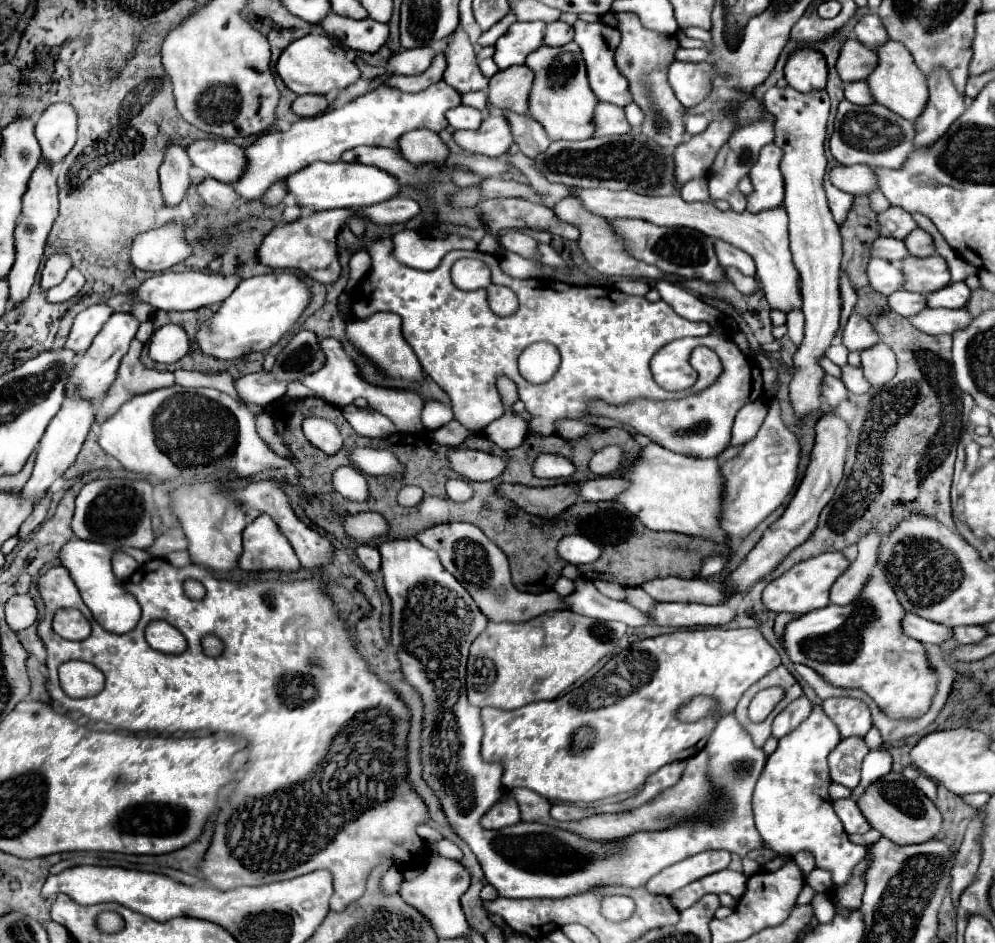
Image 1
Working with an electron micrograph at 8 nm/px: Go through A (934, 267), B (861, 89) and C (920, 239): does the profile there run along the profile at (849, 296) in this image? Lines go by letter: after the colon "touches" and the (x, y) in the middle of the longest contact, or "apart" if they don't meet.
A: apart
B: apart
C: apart

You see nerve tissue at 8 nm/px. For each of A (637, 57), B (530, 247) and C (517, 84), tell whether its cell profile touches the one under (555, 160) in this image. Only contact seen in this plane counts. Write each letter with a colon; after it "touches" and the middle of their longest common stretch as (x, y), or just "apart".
A: touches (654, 140)
B: apart
C: apart

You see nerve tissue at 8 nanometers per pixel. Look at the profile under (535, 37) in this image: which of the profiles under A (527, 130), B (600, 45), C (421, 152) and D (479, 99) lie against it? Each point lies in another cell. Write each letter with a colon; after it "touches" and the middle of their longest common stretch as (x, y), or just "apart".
A: apart
B: apart
C: apart
D: apart

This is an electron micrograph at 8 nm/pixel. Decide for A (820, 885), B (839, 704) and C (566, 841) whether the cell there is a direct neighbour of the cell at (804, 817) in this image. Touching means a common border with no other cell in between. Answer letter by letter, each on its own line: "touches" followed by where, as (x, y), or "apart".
A: touches (829, 872)
B: touches (832, 721)
C: touches (752, 808)

